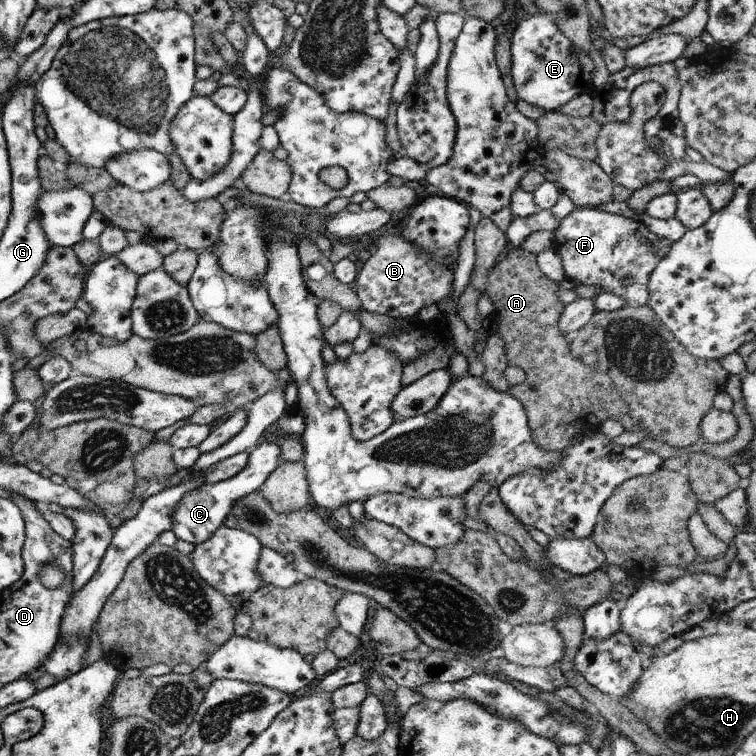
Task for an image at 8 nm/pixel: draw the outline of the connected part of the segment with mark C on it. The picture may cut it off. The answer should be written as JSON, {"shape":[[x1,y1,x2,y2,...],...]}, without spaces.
{"shape":[[262,442,259,444,251,454,248,454,246,468,243,468,241,472,225,481,204,483,181,498,172,515,173,535,176,539,191,543,193,546,203,543,222,525,224,518,230,515,233,502,252,491,257,491,281,462,283,462,281,452,276,443]]}

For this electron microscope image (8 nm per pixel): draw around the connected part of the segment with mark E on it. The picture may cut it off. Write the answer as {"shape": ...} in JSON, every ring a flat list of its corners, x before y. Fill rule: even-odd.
{"shape":[[541,10,533,16,523,14,516,23,510,37,510,76,516,98,544,111,557,111,569,100,582,93,592,94,594,87,591,82,593,77,593,62,589,58,588,49,572,44,555,26,549,15]]}

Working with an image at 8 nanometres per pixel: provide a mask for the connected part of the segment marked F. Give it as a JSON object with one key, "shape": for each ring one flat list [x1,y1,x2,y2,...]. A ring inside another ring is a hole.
{"shape":[[579,207,569,213,558,222,552,234,553,247,559,253,565,278,574,280,576,285,597,285,621,297,630,306,646,305,649,274,672,244,652,234,637,219,587,207],[625,278,631,282,627,284]]}

